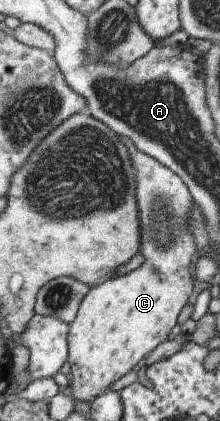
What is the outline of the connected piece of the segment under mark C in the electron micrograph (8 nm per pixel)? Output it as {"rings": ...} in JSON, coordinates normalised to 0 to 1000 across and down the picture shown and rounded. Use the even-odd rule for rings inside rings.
{"rings":[[[536,323],[536,328],[577,352],[609,404],[614,475],[641,563],[627,599],[655,608],[655,622],[609,641],[418,679],[391,694],[391,703],[364,713],[345,751],[305,789],[300,850],[318,869],[314,943],[364,955],[418,955],[445,936],[495,929],[500,912],[573,891],[645,850],[691,836],[705,822],[750,808],[791,770],[823,758],[827,736],[841,732],[882,675],[868,639],[900,603],[864,546],[845,551],[832,544],[845,523],[864,523],[855,513],[873,504],[873,468],[855,447],[791,409],[764,404],[741,390],[718,390],[700,375],[636,361],[582,328],[564,323]]]}

